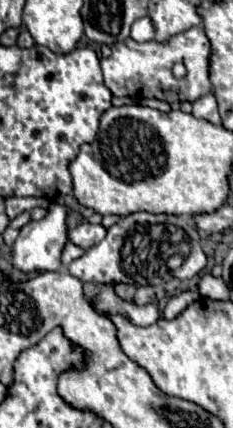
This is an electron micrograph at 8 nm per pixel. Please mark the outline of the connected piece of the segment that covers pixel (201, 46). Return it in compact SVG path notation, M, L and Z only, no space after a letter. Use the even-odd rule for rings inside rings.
M191 27L189 31L183 31L169 39L169 43L137 43L131 37L117 41L111 47L111 57L101 59L103 63L103 79L107 89L115 97L131 97L135 101L139 99L161 99L167 103L173 101L197 101L199 97L207 95L211 91L211 79L209 79L209 59L211 59L211 47L209 39L205 35L203 27ZM183 61L187 67L187 75L183 79L177 79L173 75L173 63Z

